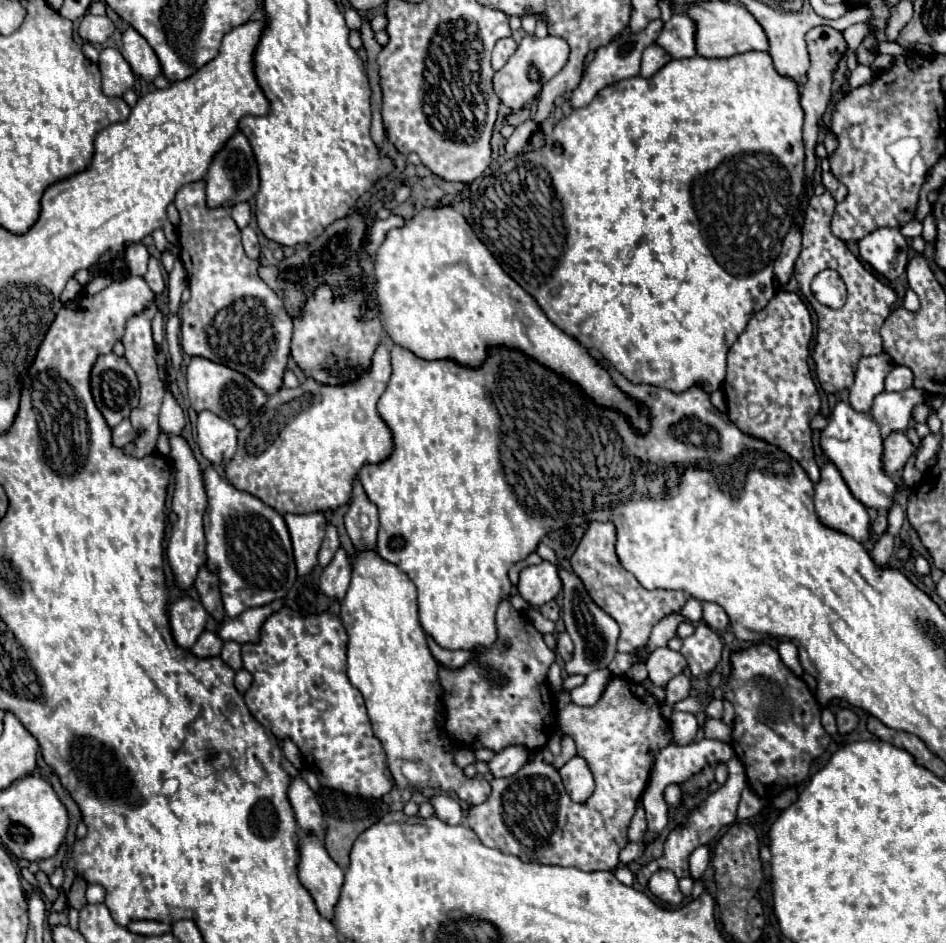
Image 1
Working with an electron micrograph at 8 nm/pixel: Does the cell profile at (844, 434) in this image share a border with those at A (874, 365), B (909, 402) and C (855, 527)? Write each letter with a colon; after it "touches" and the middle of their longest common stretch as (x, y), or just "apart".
A: touches (856, 409)
B: touches (876, 423)
C: touches (848, 485)

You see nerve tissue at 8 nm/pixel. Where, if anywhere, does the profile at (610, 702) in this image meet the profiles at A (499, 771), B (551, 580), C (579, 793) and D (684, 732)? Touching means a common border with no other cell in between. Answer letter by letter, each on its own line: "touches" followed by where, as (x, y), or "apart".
A: touches (509, 775)
B: apart
C: touches (592, 777)
D: touches (672, 731)

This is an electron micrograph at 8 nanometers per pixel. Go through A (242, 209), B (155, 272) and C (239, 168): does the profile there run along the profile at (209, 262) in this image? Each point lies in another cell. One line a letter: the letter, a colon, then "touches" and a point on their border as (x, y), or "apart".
A: touches (233, 219)
B: apart
C: touches (205, 200)

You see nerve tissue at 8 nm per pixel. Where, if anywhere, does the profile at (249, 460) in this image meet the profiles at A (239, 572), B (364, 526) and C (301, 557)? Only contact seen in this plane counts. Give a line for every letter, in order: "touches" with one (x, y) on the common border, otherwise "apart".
A: touches (255, 496)
B: touches (351, 493)
C: touches (304, 513)

